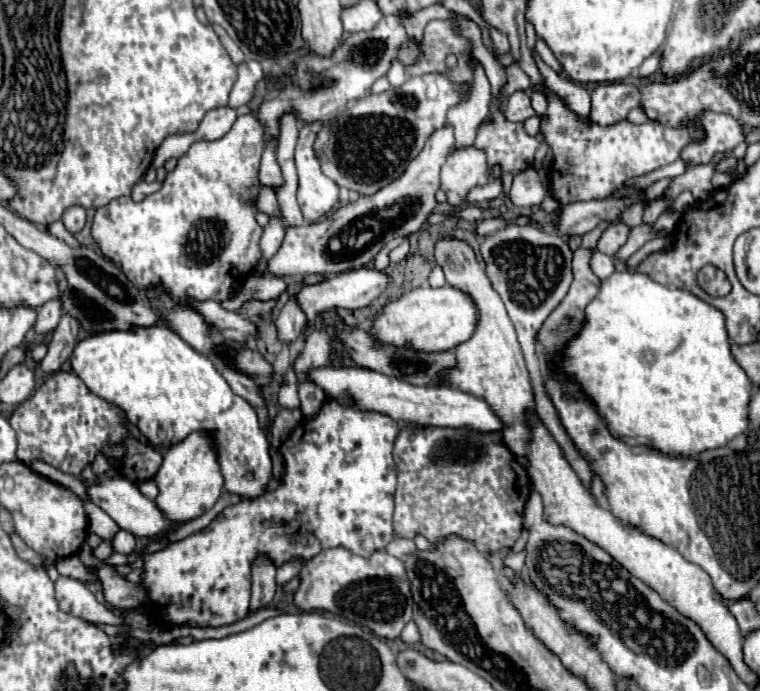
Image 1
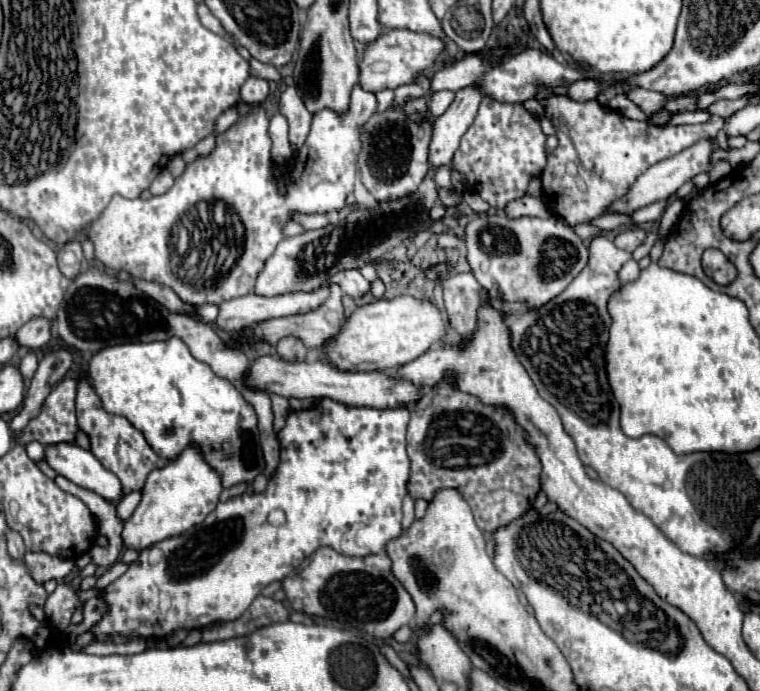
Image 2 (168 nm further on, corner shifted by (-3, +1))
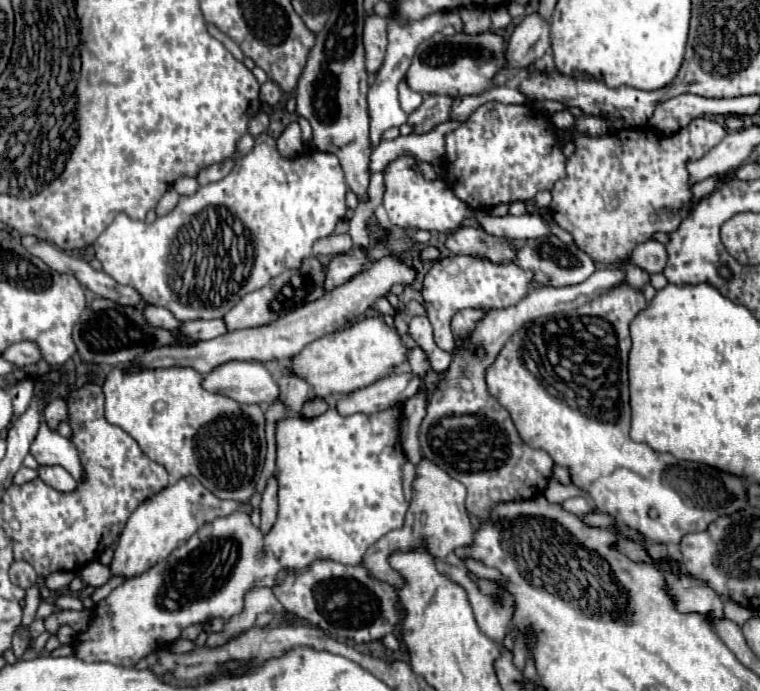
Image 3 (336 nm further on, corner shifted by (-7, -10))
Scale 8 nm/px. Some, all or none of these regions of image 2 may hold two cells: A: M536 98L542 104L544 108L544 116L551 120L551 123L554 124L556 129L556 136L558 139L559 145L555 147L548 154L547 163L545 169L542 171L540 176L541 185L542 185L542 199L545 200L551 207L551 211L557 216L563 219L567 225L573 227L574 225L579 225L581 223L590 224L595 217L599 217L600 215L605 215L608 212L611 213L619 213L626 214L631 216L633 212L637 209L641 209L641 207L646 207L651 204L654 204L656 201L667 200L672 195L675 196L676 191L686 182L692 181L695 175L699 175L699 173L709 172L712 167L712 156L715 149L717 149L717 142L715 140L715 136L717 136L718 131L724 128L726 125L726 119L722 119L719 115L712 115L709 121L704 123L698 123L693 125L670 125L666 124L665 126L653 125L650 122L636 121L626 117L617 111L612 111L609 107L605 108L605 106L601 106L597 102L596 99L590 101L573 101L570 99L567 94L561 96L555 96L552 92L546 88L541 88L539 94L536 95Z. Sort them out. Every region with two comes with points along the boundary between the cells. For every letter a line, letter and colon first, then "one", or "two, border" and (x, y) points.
A: two, border (714, 137), (697, 140), (649, 166), (627, 191), (609, 206), (609, 211)

